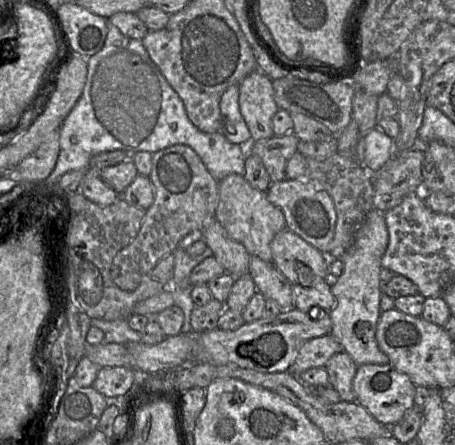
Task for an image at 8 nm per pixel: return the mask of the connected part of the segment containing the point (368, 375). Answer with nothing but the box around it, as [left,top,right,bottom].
[353,364,415,427]

